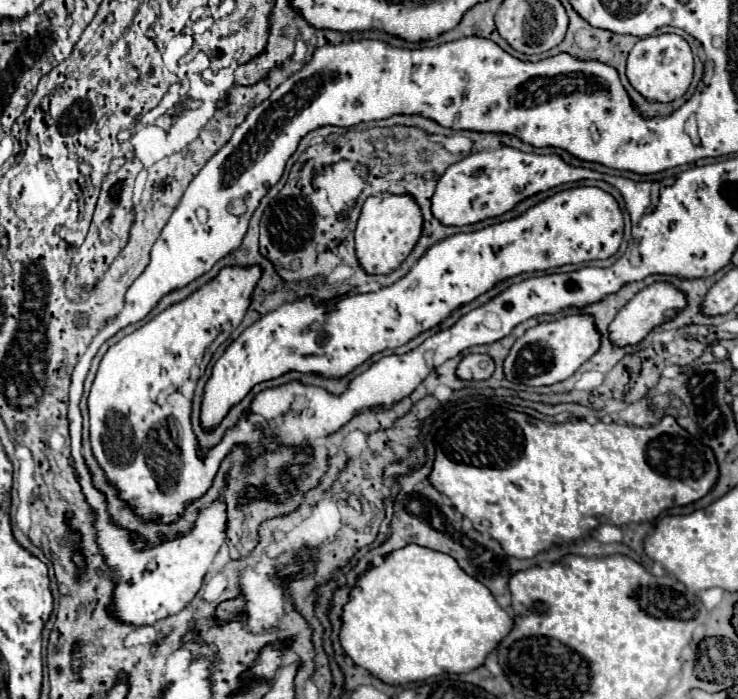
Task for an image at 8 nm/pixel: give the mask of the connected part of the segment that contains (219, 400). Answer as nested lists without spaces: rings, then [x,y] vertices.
[[[594,186],[568,188],[530,206],[518,218],[512,218],[476,232],[460,232],[446,238],[444,242],[430,246],[426,254],[412,266],[412,270],[404,278],[400,278],[392,286],[380,288],[378,292],[346,296],[334,306],[330,306],[328,302],[314,300],[312,296],[302,296],[302,298],[296,298],[294,302],[284,302],[280,308],[268,312],[250,328],[246,328],[240,334],[238,342],[232,342],[222,354],[222,358],[214,364],[214,370],[206,384],[206,394],[204,394],[202,426],[214,428],[226,416],[230,406],[240,402],[254,384],[278,378],[284,372],[290,372],[290,370],[316,372],[328,378],[346,376],[358,364],[368,360],[372,354],[382,352],[386,348],[402,346],[414,336],[418,336],[420,332],[440,324],[458,306],[472,302],[476,296],[490,290],[496,282],[504,278],[510,278],[522,272],[558,268],[564,264],[580,264],[588,260],[610,258],[619,249],[623,232],[623,214],[620,212],[618,202],[608,192]]]

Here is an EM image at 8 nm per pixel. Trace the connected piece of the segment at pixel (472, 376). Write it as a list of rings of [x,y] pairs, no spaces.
[[[468,354],[462,358],[456,374],[462,380],[486,380],[494,372],[494,360],[488,354]]]

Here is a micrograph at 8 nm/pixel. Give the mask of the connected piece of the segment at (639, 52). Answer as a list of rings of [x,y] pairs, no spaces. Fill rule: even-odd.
[[[660,34],[660,36],[648,36],[636,42],[632,48],[632,54],[628,56],[628,66],[626,74],[630,84],[648,100],[658,100],[658,102],[670,102],[680,98],[694,74],[694,60],[692,60],[692,50],[688,42],[678,36],[678,34]]]

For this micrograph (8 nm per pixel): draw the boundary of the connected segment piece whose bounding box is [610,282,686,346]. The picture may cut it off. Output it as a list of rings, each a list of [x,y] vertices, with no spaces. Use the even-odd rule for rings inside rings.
[[[654,282],[650,286],[646,286],[644,290],[640,290],[630,302],[628,306],[624,306],[624,310],[620,310],[620,314],[614,318],[612,326],[610,326],[610,338],[616,346],[626,346],[626,344],[638,344],[652,328],[660,326],[662,322],[672,320],[680,310],[684,310],[686,306],[686,296],[684,292],[680,292],[678,288],[674,288],[668,282]]]

